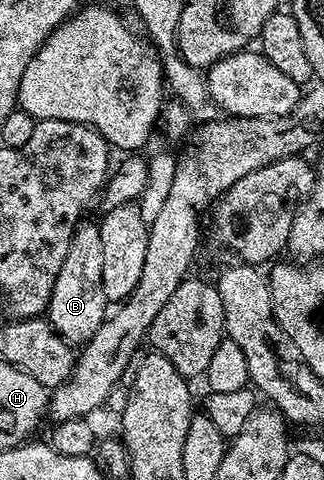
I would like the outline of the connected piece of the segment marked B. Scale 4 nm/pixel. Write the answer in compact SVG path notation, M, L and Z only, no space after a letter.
M81 221L72 235L70 249L66 249L66 261L62 261L62 269L58 269L58 281L54 281L54 293L50 293L46 319L65 342L83 345L98 333L109 311L110 301L102 289L100 224Z

